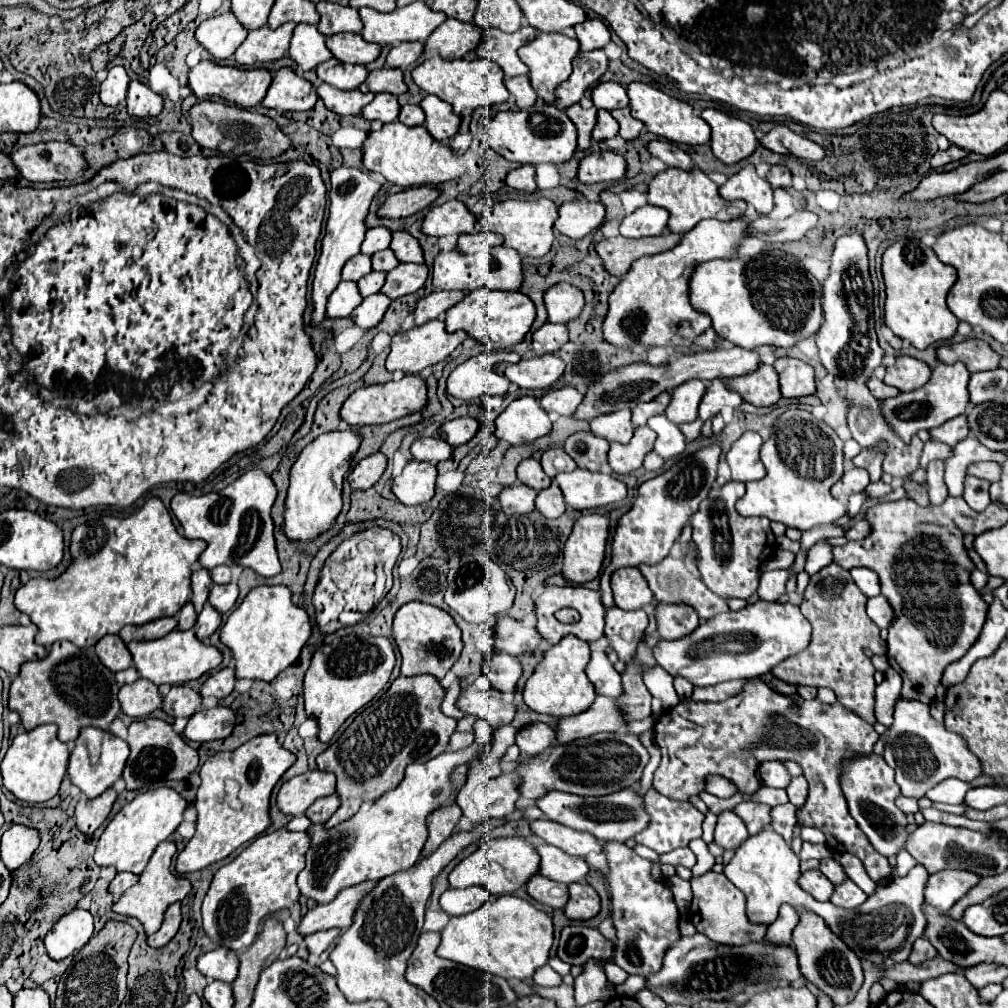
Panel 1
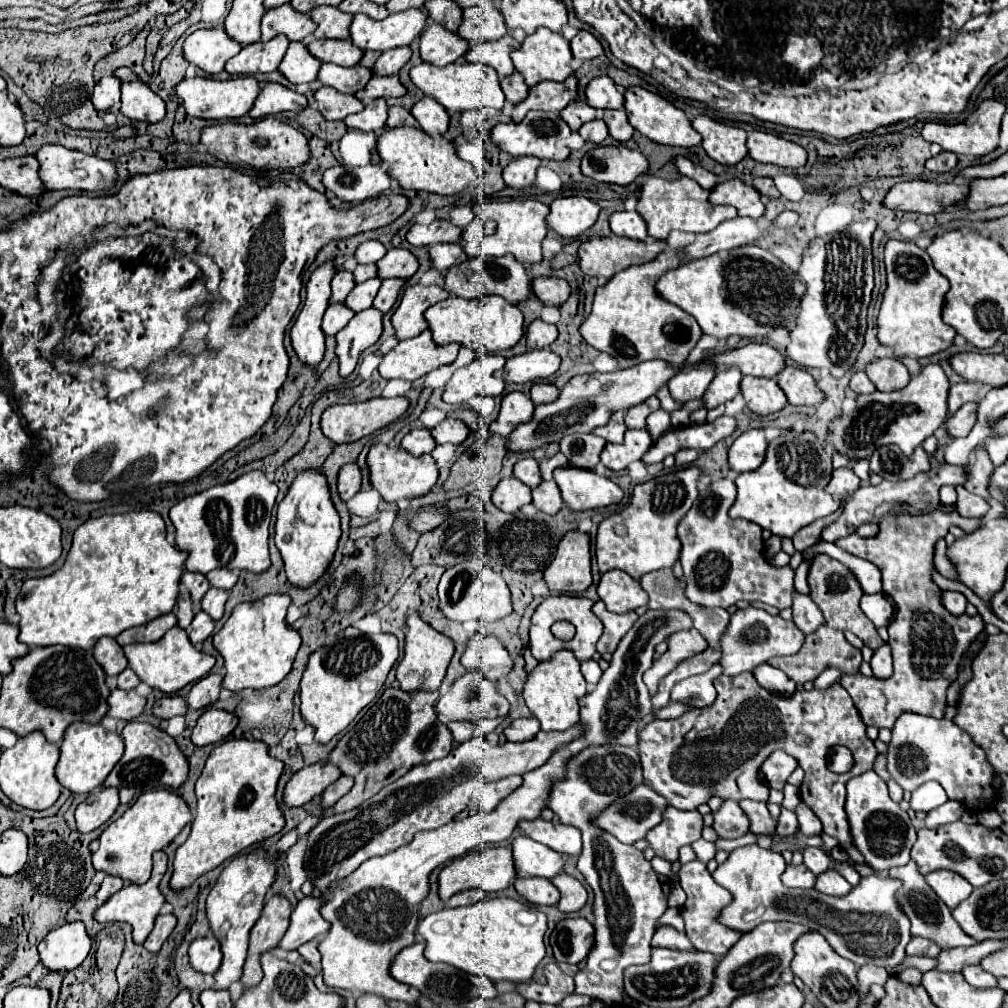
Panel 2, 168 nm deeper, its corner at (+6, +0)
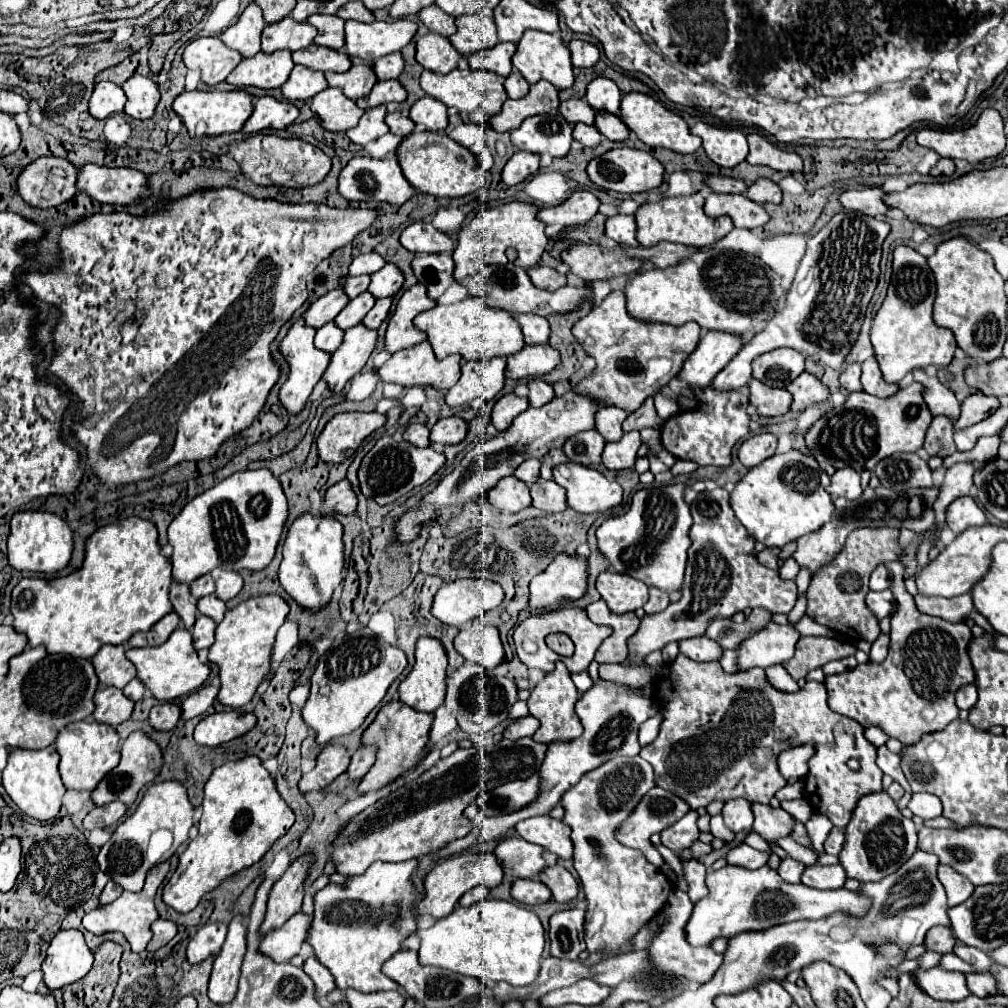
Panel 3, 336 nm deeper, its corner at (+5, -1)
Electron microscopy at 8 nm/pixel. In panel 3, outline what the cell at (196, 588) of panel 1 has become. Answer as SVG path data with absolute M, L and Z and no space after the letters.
M203 575L191 583L191 595L195 599L201 599L205 595L211 595L215 591L215 581L211 575Z

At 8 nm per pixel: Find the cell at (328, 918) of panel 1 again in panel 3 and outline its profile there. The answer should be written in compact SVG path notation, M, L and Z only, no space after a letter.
M295 913L283 927L271 929L261 937L259 953L271 957L275 963L289 961L295 957L307 937L307 929L311 925L311 915Z

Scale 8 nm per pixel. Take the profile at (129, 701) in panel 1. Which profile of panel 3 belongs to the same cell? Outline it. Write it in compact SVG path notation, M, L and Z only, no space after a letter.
M99 687L95 693L95 713L93 719L99 723L107 723L117 727L119 723L127 721L133 713L135 703L123 695L117 687Z

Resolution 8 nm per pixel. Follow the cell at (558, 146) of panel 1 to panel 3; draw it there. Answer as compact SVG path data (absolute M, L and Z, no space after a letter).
M545 113L527 117L521 127L511 131L511 141L521 151L551 153L553 157L565 157L571 149L573 125L563 121L559 113Z

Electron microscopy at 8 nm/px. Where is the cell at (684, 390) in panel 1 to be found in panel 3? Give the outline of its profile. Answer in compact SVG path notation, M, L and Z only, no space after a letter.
M705 331L695 353L685 361L679 377L685 379L689 385L705 389L741 347L743 341L739 335Z

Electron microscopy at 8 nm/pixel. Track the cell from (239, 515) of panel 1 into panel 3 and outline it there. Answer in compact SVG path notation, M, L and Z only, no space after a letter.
M269 469L239 471L189 501L169 525L173 579L189 583L213 569L261 571L277 549L289 517L281 483Z

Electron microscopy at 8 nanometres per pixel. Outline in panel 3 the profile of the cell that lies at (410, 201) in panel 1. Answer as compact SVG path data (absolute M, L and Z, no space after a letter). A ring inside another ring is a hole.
M223 187L223 189L199 191L199 193L193 193L185 199L181 199L181 201L167 203L167 207L163 211L157 211L155 215L131 217L129 213L109 213L109 215L99 213L99 215L77 221L73 227L69 227L61 233L63 261L61 261L57 271L27 273L25 275L25 283L33 289L33 293L41 301L53 303L63 311L61 323L55 329L57 353L53 357L49 373L59 377L69 387L69 393L73 397L77 397L75 399L77 409L81 411L81 423L77 427L77 437L83 445L87 445L89 467L97 473L97 477L101 481L135 483L141 479L151 479L153 475L161 475L163 471L167 471L169 467L173 467L181 461L199 461L199 459L211 457L223 441L227 441L229 437L233 437L235 433L239 433L247 425L251 425L251 421L263 409L271 387L279 379L279 369L271 361L269 345L277 337L279 329L307 301L305 277L319 265L319 261L329 257L335 249L351 243L357 233L367 229L377 219L377 213L373 209L333 209L333 207L327 207L327 215L319 213L319 209L323 209L323 207L315 205L315 203L291 205L291 203L279 203L273 199L265 199L265 201L253 199L253 197L249 197L237 189ZM137 377L141 377L141 381L137 385L137 399L127 401L125 399L127 387Z

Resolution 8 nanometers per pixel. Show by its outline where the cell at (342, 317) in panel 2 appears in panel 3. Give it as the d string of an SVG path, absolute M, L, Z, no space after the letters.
M327 323L317 331L315 345L325 353L333 353L341 345L341 339L343 339L343 331L335 327L335 323Z

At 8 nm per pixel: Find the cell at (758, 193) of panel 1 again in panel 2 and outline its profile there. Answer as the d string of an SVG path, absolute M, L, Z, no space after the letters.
M730 178L722 184L716 184L708 198L712 204L730 204L738 210L738 216L760 218L764 216L764 204L760 194L750 184L744 184L740 178Z

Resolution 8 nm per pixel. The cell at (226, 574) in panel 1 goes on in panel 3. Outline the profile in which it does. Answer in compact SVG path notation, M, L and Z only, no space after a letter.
M215 569L211 575L213 575L215 583L217 583L215 595L217 595L221 601L233 599L233 597L243 589L243 579L241 579L241 575L239 575L237 571Z

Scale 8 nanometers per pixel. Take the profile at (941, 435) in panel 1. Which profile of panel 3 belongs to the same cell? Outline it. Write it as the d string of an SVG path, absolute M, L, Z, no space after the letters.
M973 393L969 395L963 403L961 403L961 417L955 423L955 429L965 429L969 425L975 425L983 419L987 419L997 407L1001 405L1001 401L997 397L991 395L983 395L983 393Z

